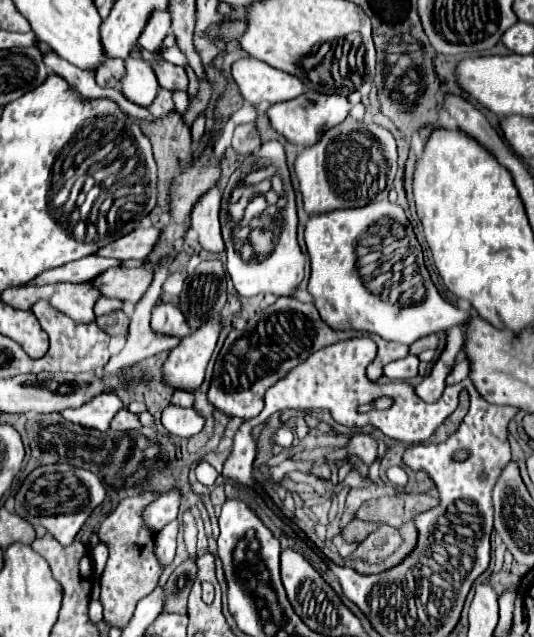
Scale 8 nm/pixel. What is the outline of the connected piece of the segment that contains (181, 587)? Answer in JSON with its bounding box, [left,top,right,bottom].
[164,560,196,612]

